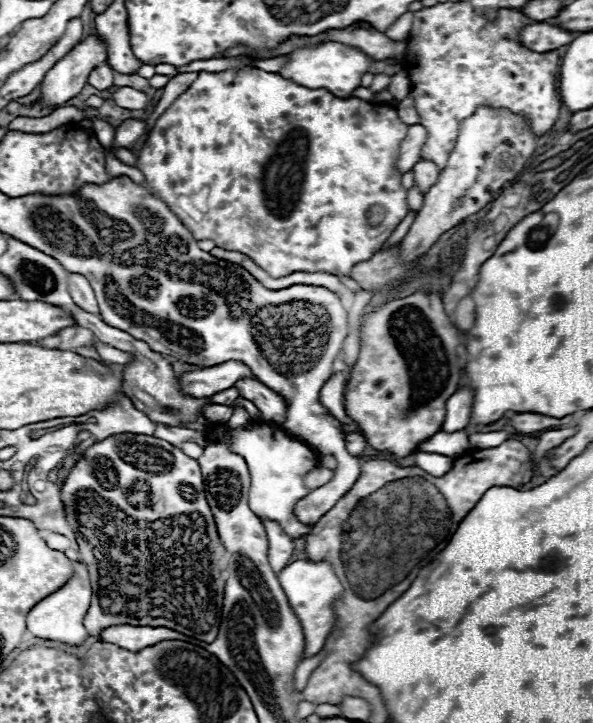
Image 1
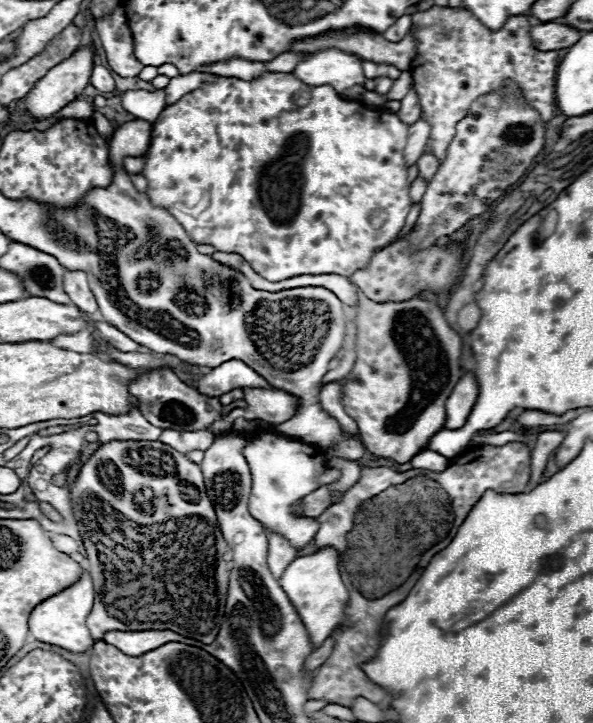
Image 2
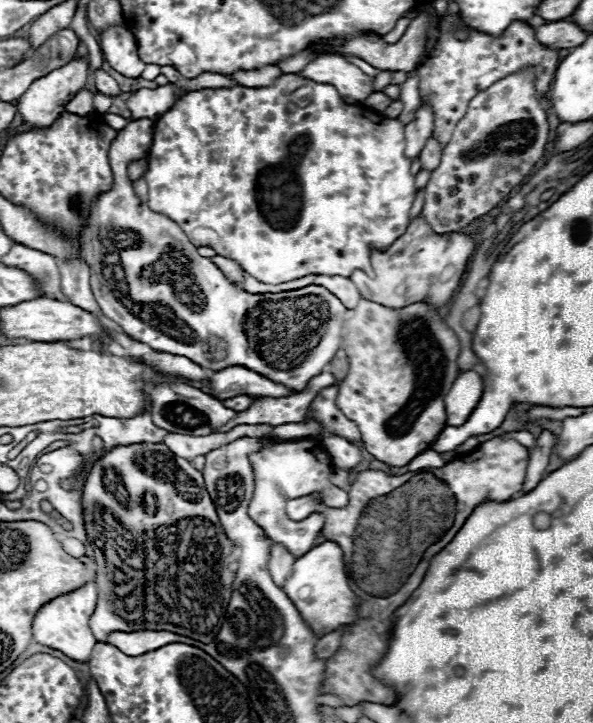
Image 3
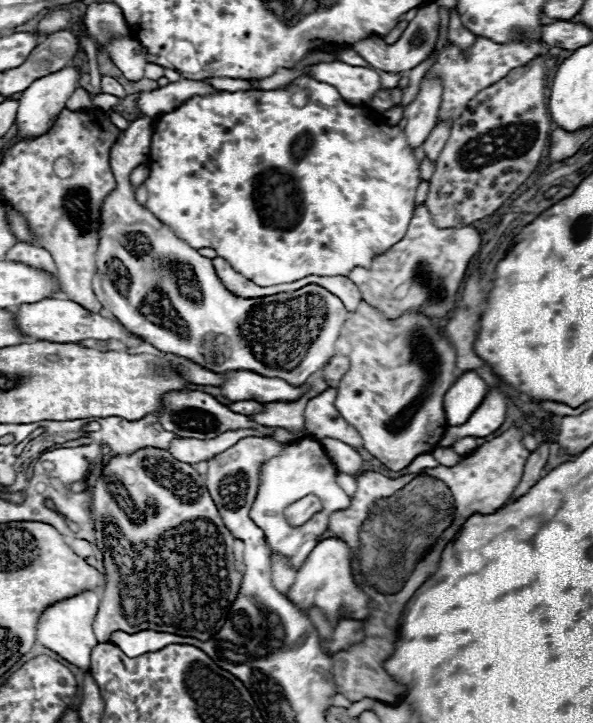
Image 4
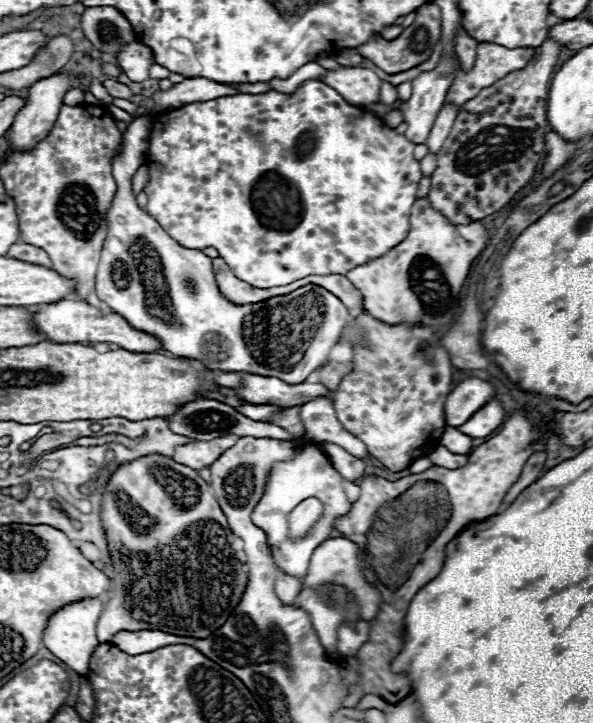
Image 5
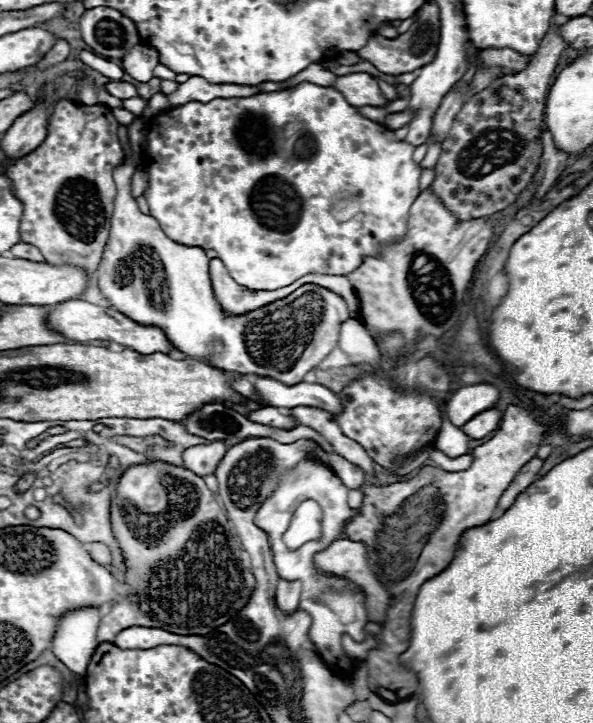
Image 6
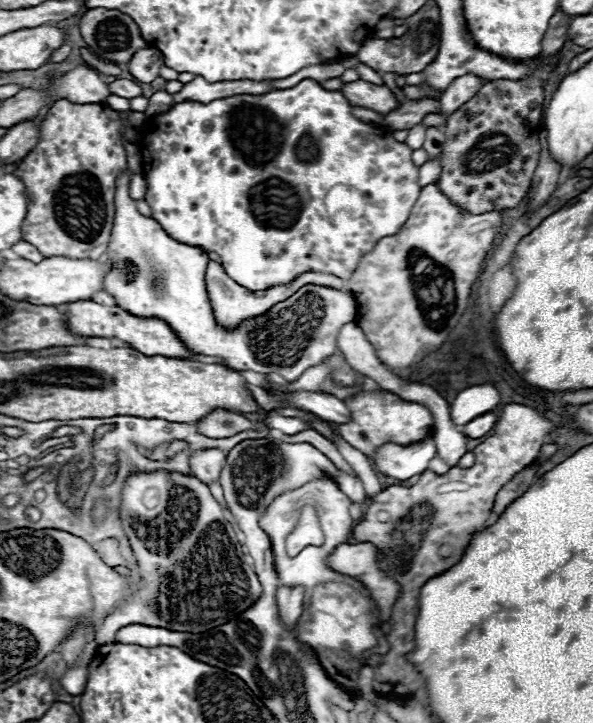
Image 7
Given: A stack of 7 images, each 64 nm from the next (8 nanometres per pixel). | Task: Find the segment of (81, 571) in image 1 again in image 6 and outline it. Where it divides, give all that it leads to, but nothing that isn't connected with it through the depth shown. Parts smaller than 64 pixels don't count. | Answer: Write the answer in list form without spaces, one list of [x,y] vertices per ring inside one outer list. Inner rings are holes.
[[[82,608],[60,618],[50,650],[78,674],[86,674],[92,652],[96,650],[98,608]]]

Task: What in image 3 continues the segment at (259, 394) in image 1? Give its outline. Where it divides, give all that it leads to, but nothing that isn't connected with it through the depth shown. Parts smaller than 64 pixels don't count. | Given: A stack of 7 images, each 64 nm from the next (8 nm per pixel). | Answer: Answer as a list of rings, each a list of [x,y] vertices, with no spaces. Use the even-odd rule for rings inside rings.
[[[322,372],[320,376],[314,376],[310,384],[286,398],[254,398],[254,404],[246,410],[240,412],[238,418],[234,418],[218,430],[227,432],[239,424],[270,424],[270,426],[280,426],[280,424],[290,424],[290,422],[302,422],[306,418],[310,402],[318,396],[320,390],[326,386],[332,386],[336,380],[330,372]]]

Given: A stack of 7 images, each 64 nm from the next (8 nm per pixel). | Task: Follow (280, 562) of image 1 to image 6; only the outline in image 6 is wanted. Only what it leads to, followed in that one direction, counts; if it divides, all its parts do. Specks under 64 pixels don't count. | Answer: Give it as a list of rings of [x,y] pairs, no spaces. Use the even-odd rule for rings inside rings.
[[[280,580],[278,588],[276,588],[276,604],[278,604],[278,608],[282,612],[286,612],[286,614],[296,612],[298,604],[300,604],[300,594],[302,594],[302,584]]]

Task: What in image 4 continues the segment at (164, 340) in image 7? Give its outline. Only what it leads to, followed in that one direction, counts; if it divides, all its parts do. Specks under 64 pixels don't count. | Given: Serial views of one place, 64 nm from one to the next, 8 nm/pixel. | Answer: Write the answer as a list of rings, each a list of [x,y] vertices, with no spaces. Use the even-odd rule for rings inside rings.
[[[46,298],[38,304],[22,304],[16,310],[16,324],[18,328],[28,334],[34,340],[46,340],[46,342],[82,342],[82,340],[118,340],[122,342],[126,348],[144,344],[146,340],[142,340],[140,336],[134,336],[132,332],[128,332],[118,320],[114,318],[104,318],[96,312],[90,312],[86,308],[82,308],[80,304],[74,304],[72,300],[60,300],[60,298]]]

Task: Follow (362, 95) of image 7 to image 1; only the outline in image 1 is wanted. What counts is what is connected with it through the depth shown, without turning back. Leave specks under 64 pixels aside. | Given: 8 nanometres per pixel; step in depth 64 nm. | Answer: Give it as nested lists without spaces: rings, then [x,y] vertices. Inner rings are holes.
[[[326,42],[326,44],[318,44],[314,48],[294,50],[290,54],[290,62],[280,70],[280,74],[306,88],[328,88],[332,94],[336,94],[340,98],[350,98],[354,94],[354,90],[360,88],[360,80],[372,62],[374,62],[372,58],[368,58],[366,54],[362,54],[356,48],[338,44],[338,42]]]

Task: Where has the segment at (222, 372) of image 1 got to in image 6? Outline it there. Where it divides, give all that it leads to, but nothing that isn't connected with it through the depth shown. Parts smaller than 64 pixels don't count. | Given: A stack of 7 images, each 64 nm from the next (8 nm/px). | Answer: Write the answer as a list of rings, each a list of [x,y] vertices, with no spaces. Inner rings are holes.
[[[258,378],[256,390],[262,398],[262,404],[270,404],[276,408],[296,408],[296,406],[312,406],[312,408],[326,408],[326,412],[338,416],[342,414],[342,402],[338,396],[320,386],[320,384],[294,384],[286,386],[272,378]]]

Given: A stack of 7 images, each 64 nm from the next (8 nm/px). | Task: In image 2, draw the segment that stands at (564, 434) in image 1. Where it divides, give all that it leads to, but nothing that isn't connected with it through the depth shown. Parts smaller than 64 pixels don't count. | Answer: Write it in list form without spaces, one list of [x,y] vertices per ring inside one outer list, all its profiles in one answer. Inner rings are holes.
[[[542,432],[542,434],[538,434],[536,446],[532,450],[532,464],[530,464],[532,472],[530,472],[530,482],[528,482],[530,486],[540,484],[548,456],[554,452],[554,448],[558,448],[558,444],[562,440],[564,440],[564,432]]]

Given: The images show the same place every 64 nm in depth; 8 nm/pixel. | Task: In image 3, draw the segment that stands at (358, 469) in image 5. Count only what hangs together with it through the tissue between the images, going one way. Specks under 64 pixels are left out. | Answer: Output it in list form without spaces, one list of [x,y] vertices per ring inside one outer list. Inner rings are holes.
[[[328,436],[324,440],[324,448],[326,448],[328,456],[332,458],[334,466],[338,466],[342,470],[352,470],[362,460],[360,448],[356,444],[352,444],[352,442],[348,442],[348,440],[340,440],[340,438]]]

